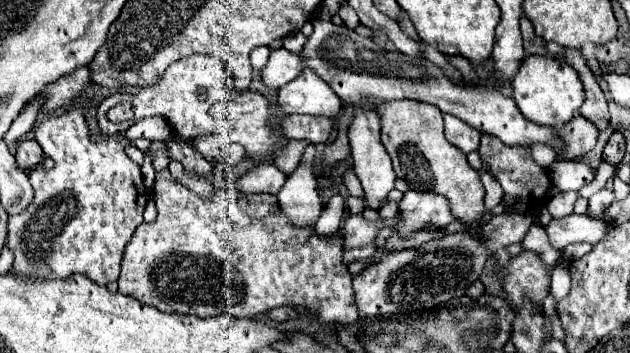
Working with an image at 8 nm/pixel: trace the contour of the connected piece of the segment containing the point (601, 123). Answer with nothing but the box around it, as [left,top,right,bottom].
[566,50,610,130]

